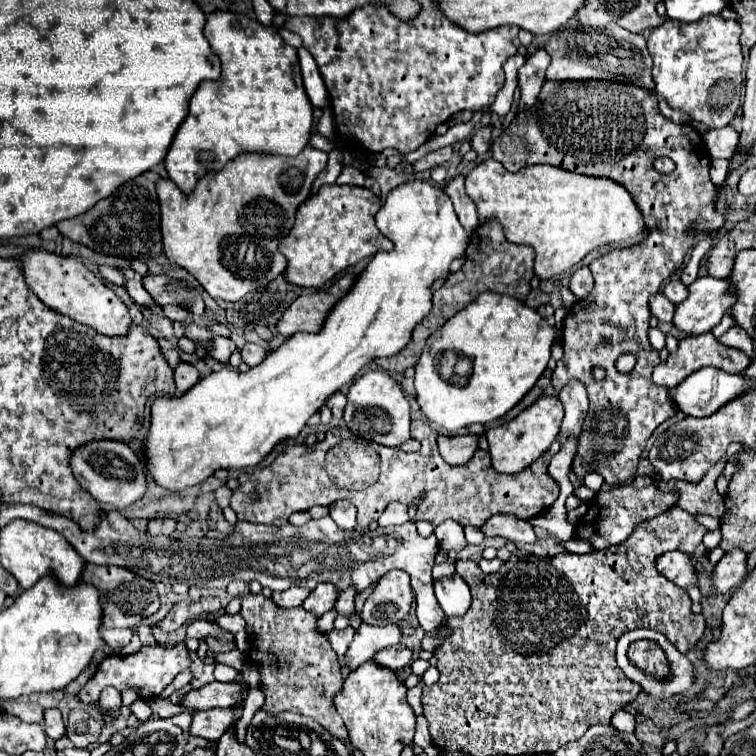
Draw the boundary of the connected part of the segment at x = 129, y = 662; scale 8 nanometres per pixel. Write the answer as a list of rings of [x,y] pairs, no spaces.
[[[184,641],[177,642],[175,646],[141,646],[141,650],[137,654],[129,654],[129,656],[107,656],[97,672],[89,678],[89,682],[81,688],[81,692],[77,694],[77,698],[81,702],[87,702],[87,704],[97,704],[99,702],[99,694],[103,688],[107,686],[113,686],[117,690],[127,690],[127,688],[133,688],[139,696],[143,698],[153,698],[153,696],[159,696],[161,690],[165,686],[169,686],[175,676],[183,670],[187,670],[191,666],[191,659],[189,652]]]

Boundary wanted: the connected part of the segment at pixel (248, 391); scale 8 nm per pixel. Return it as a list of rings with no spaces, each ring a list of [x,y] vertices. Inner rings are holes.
[[[411,180],[389,192],[385,206],[375,216],[377,228],[393,242],[391,252],[375,254],[367,268],[355,278],[355,286],[333,306],[323,330],[317,334],[295,332],[267,358],[245,372],[223,366],[201,378],[191,390],[179,394],[163,394],[153,400],[151,426],[143,440],[145,470],[157,486],[165,490],[185,490],[213,476],[217,470],[253,468],[283,440],[297,438],[307,420],[325,406],[325,400],[351,384],[357,374],[377,358],[399,354],[409,342],[413,328],[431,312],[431,296],[447,280],[449,266],[455,258],[465,256],[469,232],[461,226],[449,196],[429,182]]]

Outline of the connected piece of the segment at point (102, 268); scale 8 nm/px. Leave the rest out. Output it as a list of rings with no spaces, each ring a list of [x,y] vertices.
[[[100,265],[98,266],[98,270],[102,278],[105,280],[117,286],[124,286],[124,277],[115,268],[106,265]]]

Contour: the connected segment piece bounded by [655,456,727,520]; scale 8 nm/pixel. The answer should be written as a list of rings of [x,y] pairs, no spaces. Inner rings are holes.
[[[723,456],[717,466],[711,466],[711,470],[697,482],[679,482],[679,480],[669,480],[663,482],[661,476],[655,476],[655,484],[669,492],[669,490],[679,490],[679,506],[683,510],[687,510],[693,516],[705,514],[711,518],[721,518],[725,514],[725,506],[723,506],[723,496],[717,492],[715,488],[715,480],[719,478],[719,474],[723,472],[727,464],[727,456]]]

